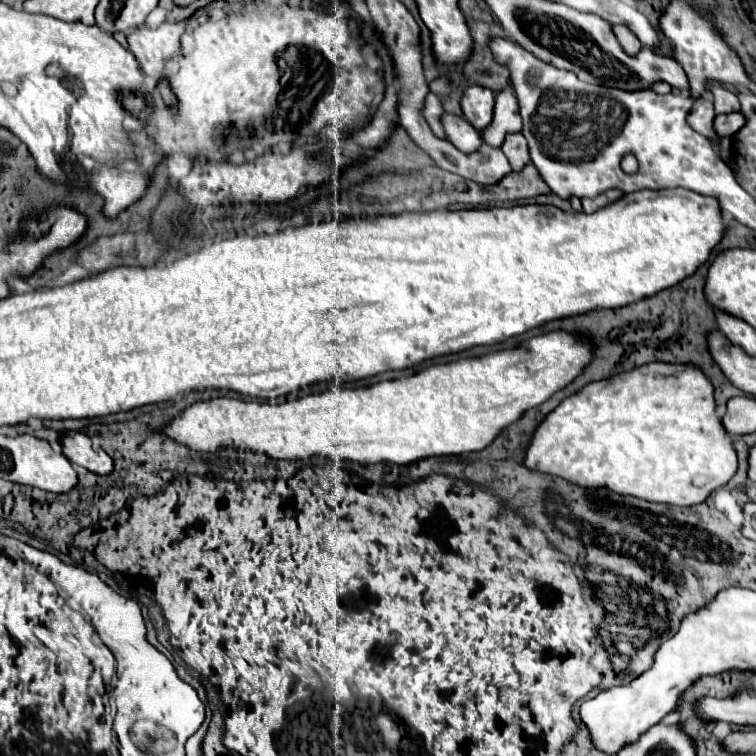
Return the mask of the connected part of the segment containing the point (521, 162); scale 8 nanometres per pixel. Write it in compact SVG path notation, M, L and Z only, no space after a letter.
M507 134L505 142L503 142L503 152L507 154L507 158L511 158L511 168L523 170L531 158L527 152L527 140L523 138L523 134Z

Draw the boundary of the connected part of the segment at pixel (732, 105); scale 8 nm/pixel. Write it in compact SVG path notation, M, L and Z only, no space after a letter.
M711 86L711 92L713 92L715 114L729 114L729 112L737 112L741 108L735 92L731 92L723 86Z

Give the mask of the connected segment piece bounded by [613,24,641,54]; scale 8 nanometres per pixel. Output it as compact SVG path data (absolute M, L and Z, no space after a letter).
M617 24L617 26L613 26L613 32L615 32L615 36L619 38L623 50L627 50L627 54L637 54L637 52L641 50L639 38L637 38L635 34L631 34L631 30L629 30L627 26Z

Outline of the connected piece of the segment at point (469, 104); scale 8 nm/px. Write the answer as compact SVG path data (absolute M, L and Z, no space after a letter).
M467 86L461 98L463 116L477 128L485 130L493 120L495 94L485 86Z

